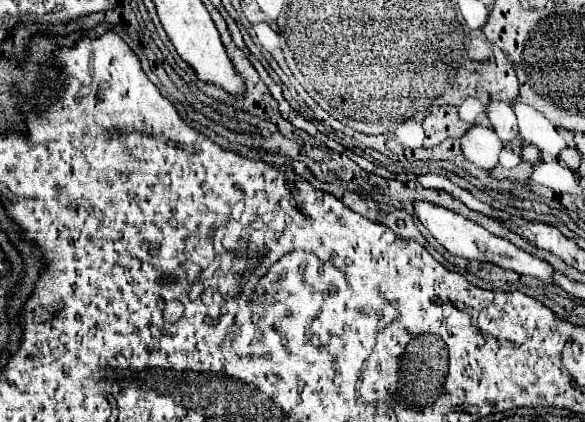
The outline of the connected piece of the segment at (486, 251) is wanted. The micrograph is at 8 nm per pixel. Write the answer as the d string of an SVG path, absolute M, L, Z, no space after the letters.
M414 201L414 213L418 217L418 221L430 231L430 235L450 253L450 255L456 255L456 257L464 257L464 259L472 259L472 261L490 261L502 269L512 269L520 275L532 275L532 277L538 277L542 279L544 283L552 283L552 273L554 269L538 259L538 257L532 257L530 253L522 251L520 247L512 245L510 241L502 239L502 237L496 237L492 235L490 231L486 231L484 227L480 227L478 223L450 211L450 209L444 209L444 207L438 207L438 205L432 205L432 203L426 203L426 201Z

